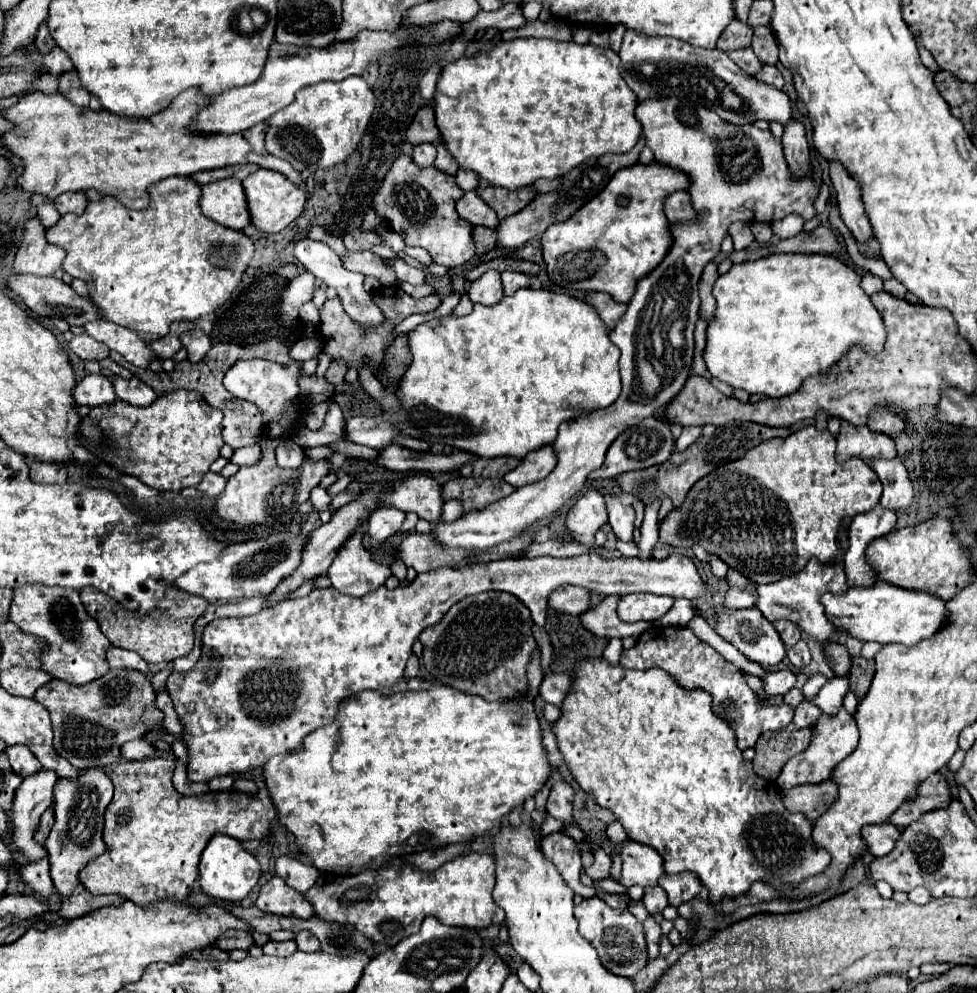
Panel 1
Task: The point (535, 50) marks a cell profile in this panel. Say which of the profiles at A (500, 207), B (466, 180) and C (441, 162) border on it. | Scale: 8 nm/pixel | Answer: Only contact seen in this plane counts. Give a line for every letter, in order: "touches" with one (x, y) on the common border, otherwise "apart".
A: touches (505, 187)
B: touches (473, 171)
C: touches (450, 152)

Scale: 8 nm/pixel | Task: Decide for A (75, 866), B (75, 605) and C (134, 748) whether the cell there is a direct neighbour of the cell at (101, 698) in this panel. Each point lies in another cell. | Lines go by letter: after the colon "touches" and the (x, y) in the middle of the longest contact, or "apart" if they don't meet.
A: touches (94, 767)
B: touches (80, 684)
C: touches (126, 742)

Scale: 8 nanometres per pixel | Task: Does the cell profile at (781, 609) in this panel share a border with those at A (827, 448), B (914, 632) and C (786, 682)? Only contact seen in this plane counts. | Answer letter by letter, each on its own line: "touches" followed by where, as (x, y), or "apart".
A: touches (801, 569)
B: touches (825, 609)
C: apart

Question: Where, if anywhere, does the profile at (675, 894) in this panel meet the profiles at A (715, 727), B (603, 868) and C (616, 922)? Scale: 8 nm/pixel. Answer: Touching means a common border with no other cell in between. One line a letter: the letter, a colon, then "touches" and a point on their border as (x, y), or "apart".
A: touches (693, 872)
B: apart
C: apart

